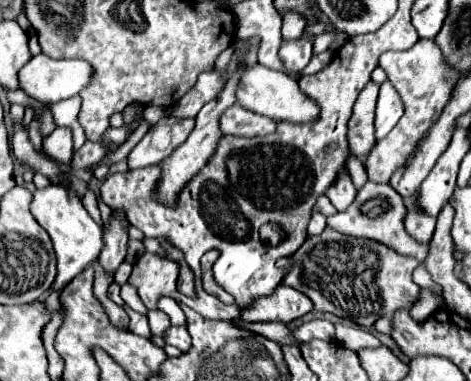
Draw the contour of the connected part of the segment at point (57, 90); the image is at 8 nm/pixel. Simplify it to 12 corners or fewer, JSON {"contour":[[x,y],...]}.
{"contour":[[33,57],[21,89],[57,103],[79,94],[91,65],[81,59]]}

